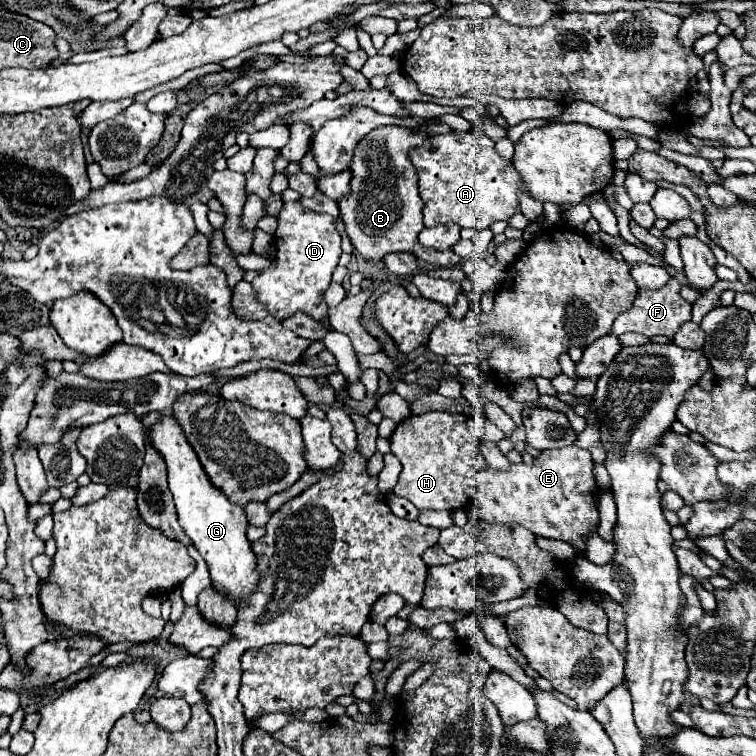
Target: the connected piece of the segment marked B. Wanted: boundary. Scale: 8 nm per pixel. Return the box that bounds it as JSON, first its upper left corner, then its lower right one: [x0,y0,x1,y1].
[339,126,461,266]

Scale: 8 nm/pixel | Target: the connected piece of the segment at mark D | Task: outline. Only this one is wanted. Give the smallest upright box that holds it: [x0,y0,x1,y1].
[253,202,341,320]

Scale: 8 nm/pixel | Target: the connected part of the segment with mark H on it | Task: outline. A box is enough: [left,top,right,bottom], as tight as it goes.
[391,412,485,510]

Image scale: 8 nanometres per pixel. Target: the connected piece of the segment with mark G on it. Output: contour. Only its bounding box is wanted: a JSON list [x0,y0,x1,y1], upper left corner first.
[149,416,257,602]

